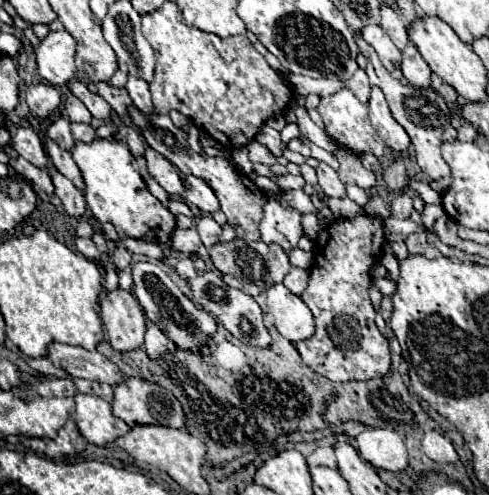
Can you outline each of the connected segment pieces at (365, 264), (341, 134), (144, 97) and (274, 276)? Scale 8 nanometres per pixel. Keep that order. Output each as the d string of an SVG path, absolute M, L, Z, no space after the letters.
M367 214L355 216L351 220L341 218L329 224L317 240L313 242L313 254L315 260L321 264L313 264L309 272L309 284L305 292L301 294L303 302L309 306L309 310L315 316L315 334L309 340L303 340L297 344L297 350L303 358L303 362L315 370L317 374L333 380L333 382L345 382L345 380L369 380L369 378L381 378L389 372L391 358L389 358L389 342L379 332L375 324L375 308L369 298L369 286L371 286L371 268L377 264L383 256L385 246L385 232L383 232L383 218L373 218Z
M341 88L339 92L335 92L335 94L327 96L327 98L321 98L321 102L317 106L317 112L323 118L327 134L339 146L345 146L347 150L351 150L355 154L359 154L359 152L371 152L375 156L383 156L385 142L379 138L377 130L371 126L369 116L367 116L367 106L363 102L359 102L357 96L349 88Z
M129 74L129 80L127 80L127 86L125 86L125 88L127 88L131 100L135 102L135 106L137 106L141 112L153 114L153 112L151 112L151 108L153 108L153 104L151 104L151 92L149 92L149 86L147 86L145 80Z
M271 244L269 246L269 260L267 260L267 270L269 270L271 280L273 282L281 282L283 274L287 274L289 268L291 268L291 264L289 264L287 252L281 246Z

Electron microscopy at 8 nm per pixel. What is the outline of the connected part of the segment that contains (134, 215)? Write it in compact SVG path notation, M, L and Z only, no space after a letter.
M97 138L91 144L85 142L75 142L71 156L75 160L75 164L79 166L83 180L85 180L85 200L87 206L91 208L93 216L99 222L111 222L117 230L119 236L131 236L131 238L139 238L139 240L151 240L155 238L157 242L167 242L171 232L175 230L175 216L147 190L141 174L139 174L139 164L133 158L133 154L129 152L129 146L125 140L115 140L115 138Z

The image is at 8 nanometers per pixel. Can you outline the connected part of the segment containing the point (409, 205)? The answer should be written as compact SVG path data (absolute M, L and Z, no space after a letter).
M407 192L397 194L395 200L391 202L391 212L393 212L395 218L401 218L401 220L409 218L413 214L413 200L411 200L411 196Z

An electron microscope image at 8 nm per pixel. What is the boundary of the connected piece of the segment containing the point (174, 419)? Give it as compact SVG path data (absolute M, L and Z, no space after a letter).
M127 378L125 382L115 386L115 400L113 400L113 414L123 422L131 424L159 424L171 428L183 428L185 414L181 410L181 402L159 384L147 382L143 378Z

